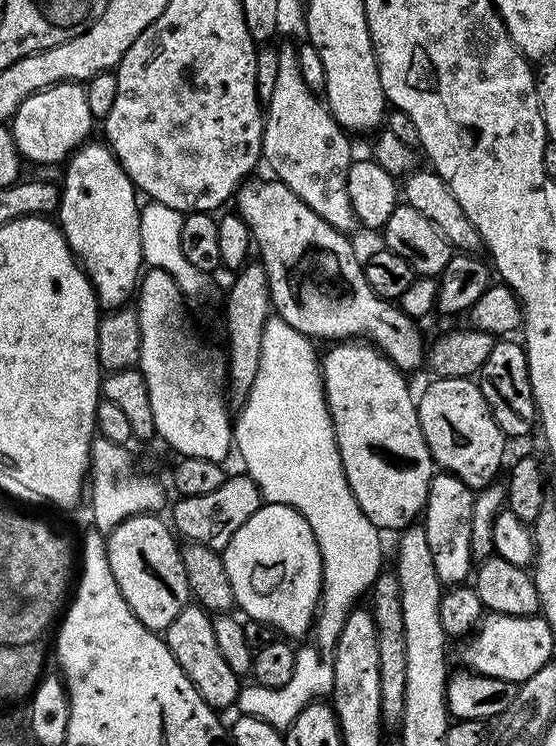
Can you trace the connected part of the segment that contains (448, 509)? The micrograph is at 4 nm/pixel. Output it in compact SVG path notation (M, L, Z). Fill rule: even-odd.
M440 474L433 479L428 488L428 501L424 504L422 513L423 534L430 546L430 557L433 558L434 574L444 586L460 586L469 579L474 568L472 558L472 513L473 491L465 487L460 480L447 474ZM452 584L452 585L448 585Z

